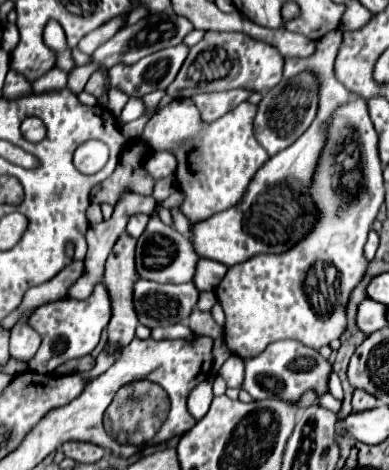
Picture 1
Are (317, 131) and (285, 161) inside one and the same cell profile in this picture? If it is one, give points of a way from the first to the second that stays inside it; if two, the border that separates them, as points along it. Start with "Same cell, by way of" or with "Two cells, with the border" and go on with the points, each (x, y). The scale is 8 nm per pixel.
Same cell, by way of (302, 144)

